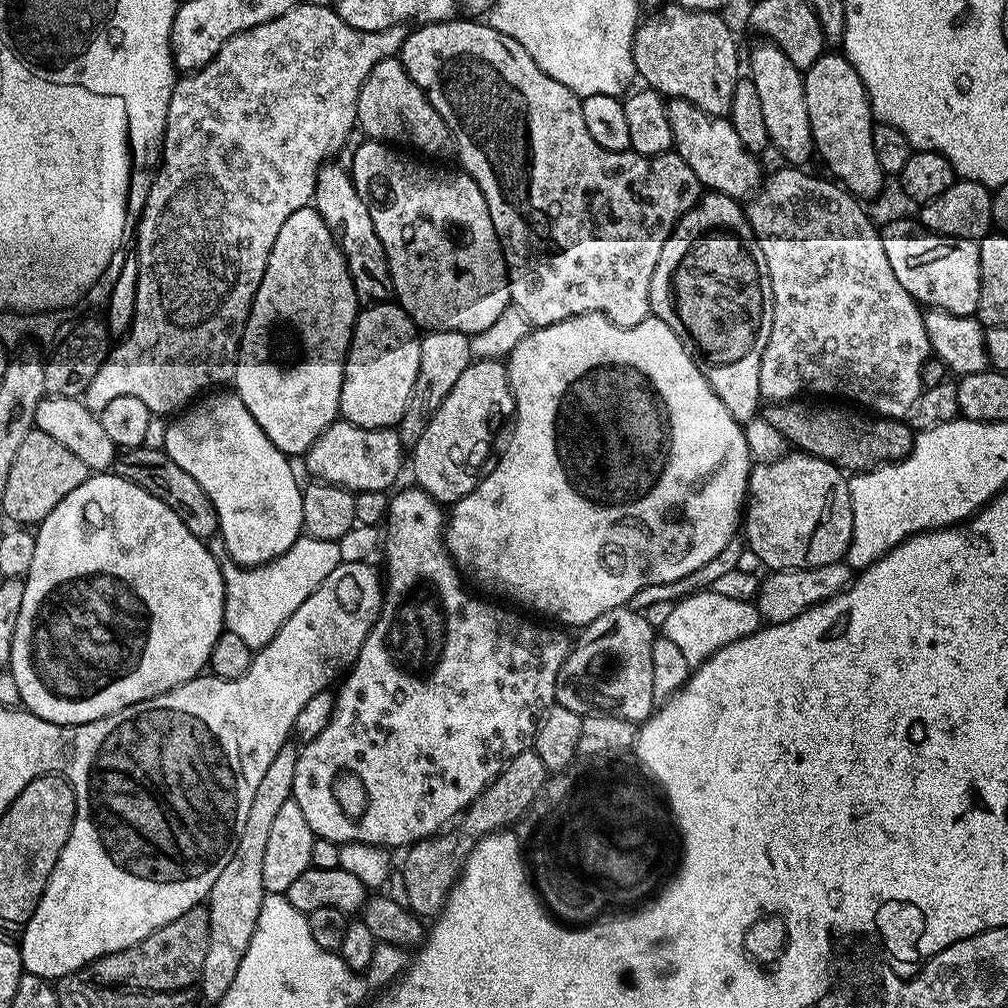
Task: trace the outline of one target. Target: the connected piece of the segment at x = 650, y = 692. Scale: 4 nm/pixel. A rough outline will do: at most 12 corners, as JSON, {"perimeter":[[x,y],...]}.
{"perimeter":[[631,606],[575,637],[556,703],[643,722],[657,629]]}

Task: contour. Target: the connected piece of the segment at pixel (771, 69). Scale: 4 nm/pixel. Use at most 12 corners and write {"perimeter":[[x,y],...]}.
{"perimeter":[[771,42],[747,57],[769,145],[814,156],[804,72]]}

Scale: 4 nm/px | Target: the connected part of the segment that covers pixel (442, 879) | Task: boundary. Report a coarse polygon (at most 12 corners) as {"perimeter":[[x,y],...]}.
{"perimeter":[[513,756],[454,826],[411,845],[408,908],[435,917],[483,836],[527,817],[549,775]]}

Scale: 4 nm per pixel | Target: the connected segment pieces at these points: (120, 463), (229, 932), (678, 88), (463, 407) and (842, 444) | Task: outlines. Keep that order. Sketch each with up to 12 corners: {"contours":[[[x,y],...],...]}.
{"contours":[[[163,447],[121,451],[115,475],[142,486],[207,542],[220,523],[206,490]],[[289,742],[258,781],[246,827],[210,890],[198,989],[230,990],[266,895],[262,862],[292,799]],[[672,2],[636,25],[639,79],[732,111],[742,56],[726,21]],[[500,360],[462,370],[410,450],[441,506],[474,491],[516,400]],[[773,407],[793,449],[845,473],[912,452],[903,419],[844,408]]]}

